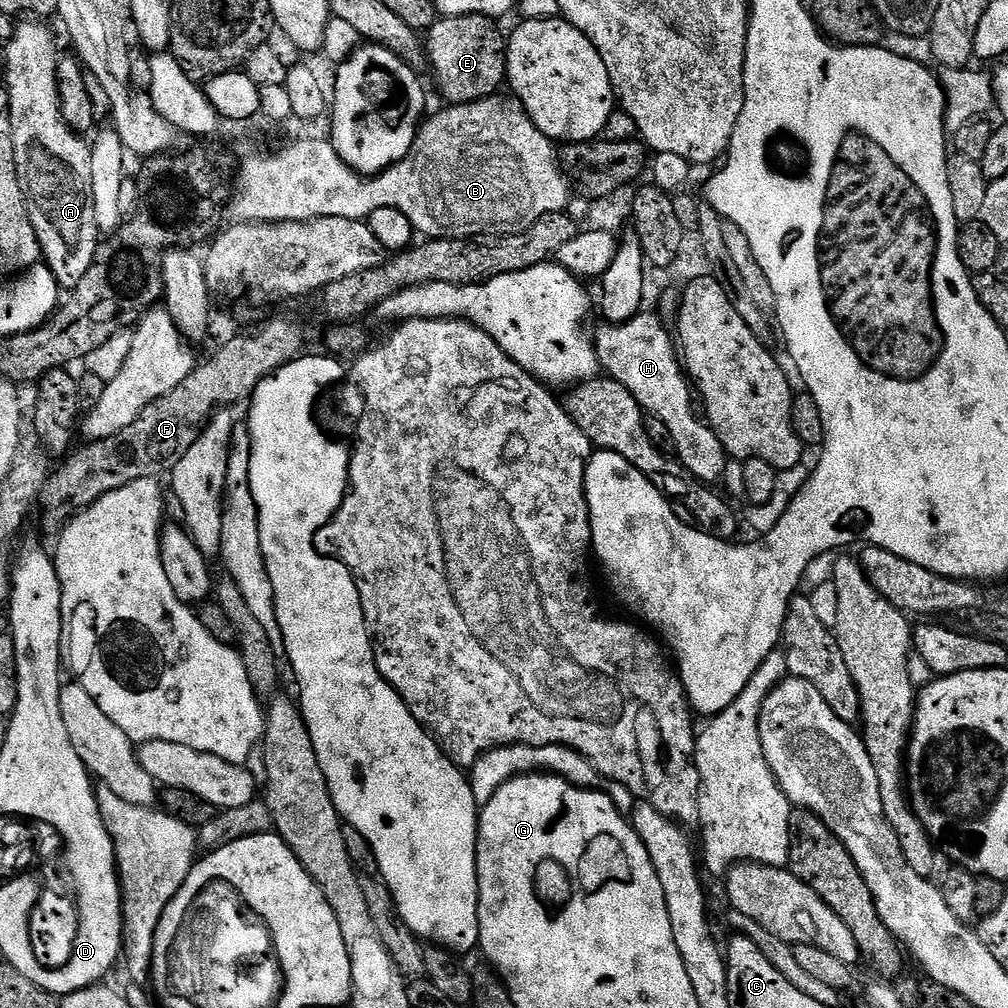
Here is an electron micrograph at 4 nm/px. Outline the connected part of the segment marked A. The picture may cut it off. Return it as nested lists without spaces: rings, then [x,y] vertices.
[[[28,18],[16,28],[8,49],[4,52],[4,80],[8,90],[8,105],[12,119],[14,138],[14,158],[20,184],[24,188],[24,200],[28,204],[28,217],[38,234],[40,254],[43,263],[54,274],[61,289],[71,290],[82,282],[86,270],[96,257],[96,249],[102,240],[102,233],[95,222],[94,189],[91,178],[92,149],[89,141],[81,133],[74,131],[62,118],[58,78],[56,77],[56,40],[47,28],[47,23],[36,18]]]

